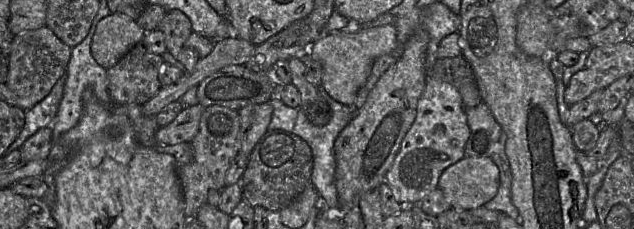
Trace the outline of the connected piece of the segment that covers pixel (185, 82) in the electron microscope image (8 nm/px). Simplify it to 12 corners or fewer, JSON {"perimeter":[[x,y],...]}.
{"perimeter":[[236,36],[214,41],[191,72],[141,105],[155,117],[193,86],[229,66],[244,65],[255,45]]}

